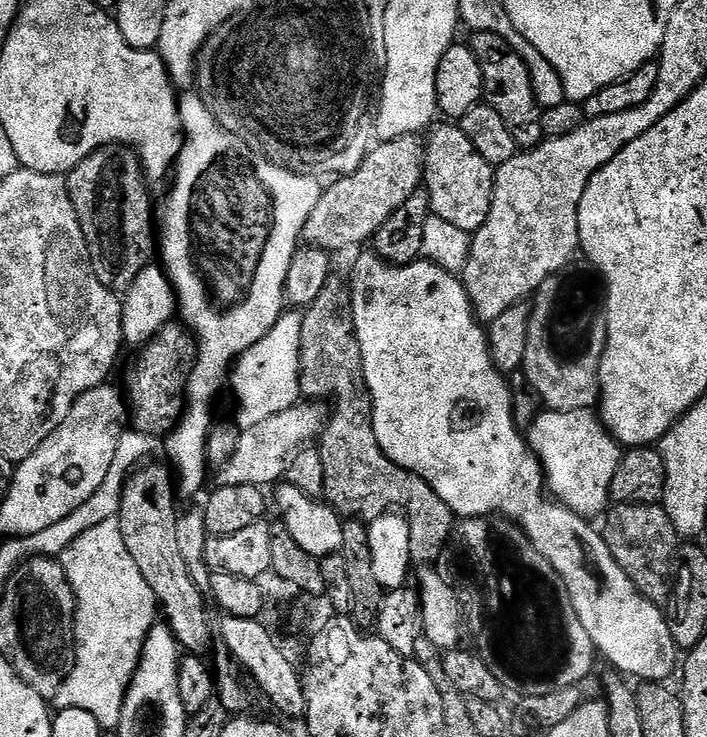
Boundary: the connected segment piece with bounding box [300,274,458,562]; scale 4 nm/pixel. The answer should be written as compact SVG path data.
M339 274L329 276L326 286L322 286L322 294L318 294L316 301L308 305L302 319L300 391L309 401L324 402L328 400L327 396L336 396L336 417L331 417L318 440L322 470L326 470L323 499L345 517L359 518L364 522L374 521L380 516L389 515L393 510L399 510L408 517L413 561L435 561L440 556L438 554L443 550L444 543L450 538L453 539L458 520L453 516L450 506L446 506L446 502L442 502L442 498L434 494L434 490L424 479L398 466L384 453L382 446L378 446L378 438L372 429L372 398L366 386L362 350L352 317L351 283L345 277L343 280Z

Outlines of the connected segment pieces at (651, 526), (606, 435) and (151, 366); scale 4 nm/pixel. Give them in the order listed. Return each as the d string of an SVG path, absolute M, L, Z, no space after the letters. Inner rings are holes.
M616 504L603 517L602 535L614 562L634 582L634 586L651 604L664 606L674 596L674 565L678 560L678 537L674 522L660 504ZM634 552L640 552L634 560Z
M593 409L541 411L526 430L526 439L544 468L547 491L565 508L579 516L593 518L599 517L609 507L622 445L613 438Z
M173 322L160 331L160 335L149 340L136 373L128 380L126 400L130 405L130 424L137 432L145 432L150 437L167 437L179 424L186 407L188 375L194 363L194 340L187 328Z

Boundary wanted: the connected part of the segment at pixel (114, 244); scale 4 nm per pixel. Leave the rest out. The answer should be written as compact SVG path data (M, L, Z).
M111 144L87 156L66 179L98 282L117 294L127 292L134 278L153 263L152 252L154 256L158 248L154 228L152 232L150 181L139 154L122 144Z

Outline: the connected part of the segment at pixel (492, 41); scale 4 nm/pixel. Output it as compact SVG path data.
M472 32L470 46L474 50L474 58L478 58L478 66L482 66L482 82L484 83L484 100L494 109L510 134L514 134L517 149L527 150L537 148L545 139L542 128L542 118L545 109L536 103L534 86L530 82L530 70L522 58L506 42L506 38L498 38L498 34L489 32Z

